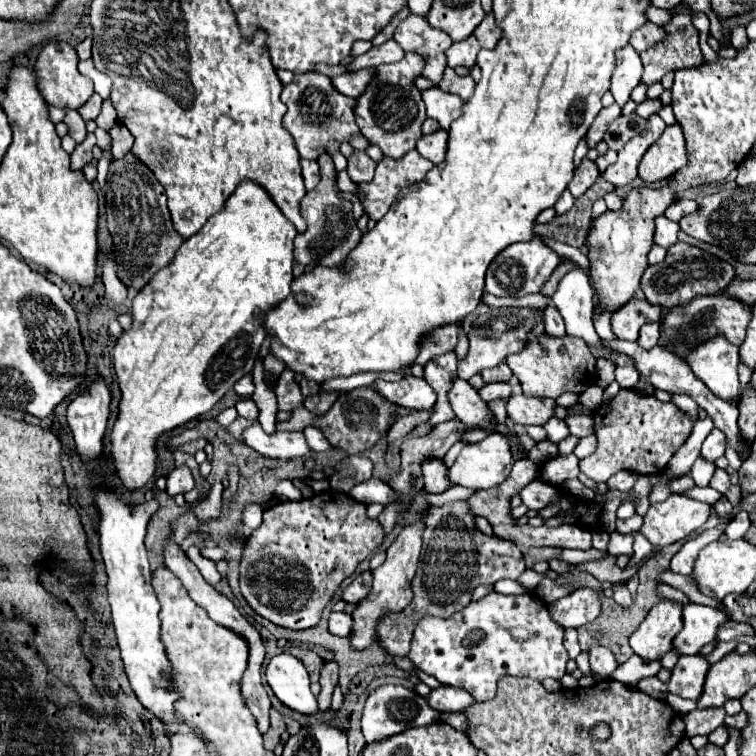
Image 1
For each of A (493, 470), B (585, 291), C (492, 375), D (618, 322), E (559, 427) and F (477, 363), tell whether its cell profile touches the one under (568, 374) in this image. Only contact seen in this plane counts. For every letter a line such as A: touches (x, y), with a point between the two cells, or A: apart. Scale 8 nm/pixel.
A: apart
B: touches (579, 337)
C: touches (508, 366)
D: apart
E: apart
F: touches (518, 351)

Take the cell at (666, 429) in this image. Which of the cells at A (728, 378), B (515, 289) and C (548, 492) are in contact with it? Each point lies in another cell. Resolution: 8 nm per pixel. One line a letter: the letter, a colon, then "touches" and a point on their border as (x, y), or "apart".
A: apart
B: apart
C: apart

